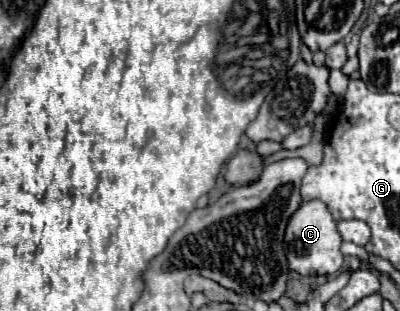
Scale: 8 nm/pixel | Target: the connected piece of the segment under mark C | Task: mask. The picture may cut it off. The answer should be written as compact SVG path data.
M309 200L299 206L285 230L285 248L289 268L301 276L331 276L337 274L343 266L341 254L343 238L337 230L337 222L333 220L329 208L321 200Z

